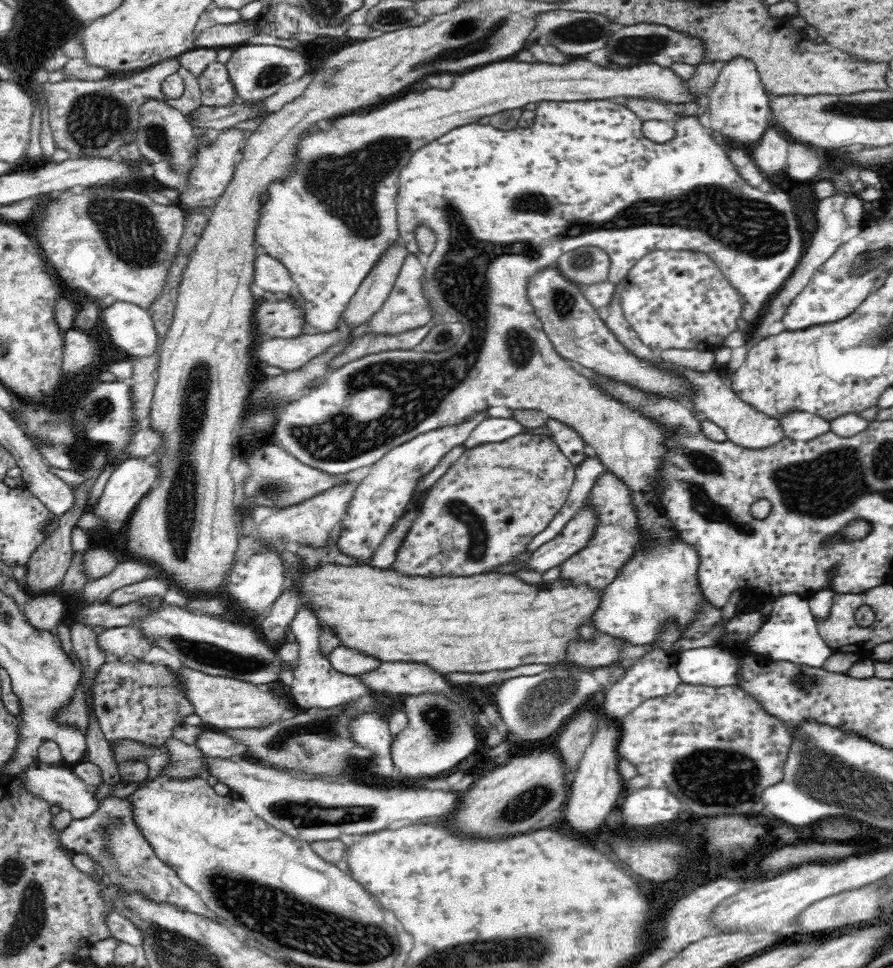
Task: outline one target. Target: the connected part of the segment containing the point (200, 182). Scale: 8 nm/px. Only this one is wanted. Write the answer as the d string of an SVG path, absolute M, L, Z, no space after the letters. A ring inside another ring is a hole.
M230 127L217 132L212 141L212 146L208 146L202 153L197 154L197 163L189 176L189 183L180 190L178 205L188 214L194 208L208 208L216 204L216 200L225 191L228 183L234 176L236 168L236 156L243 152L246 143L246 134L242 129Z

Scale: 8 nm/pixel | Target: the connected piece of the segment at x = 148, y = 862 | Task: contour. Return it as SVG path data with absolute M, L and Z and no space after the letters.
M117 795L106 796L101 802L100 808L88 818L74 819L61 834L61 845L64 849L70 849L73 853L85 853L90 855L94 863L105 874L106 879L119 889L136 891L156 903L167 903L178 907L183 911L192 911L219 922L217 914L214 914L195 890L182 882L178 873L158 859L154 848L142 834L141 828L135 822L135 806L133 802L124 800Z

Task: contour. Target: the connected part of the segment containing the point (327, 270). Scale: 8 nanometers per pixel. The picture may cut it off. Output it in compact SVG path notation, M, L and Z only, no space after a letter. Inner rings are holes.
M570 60L567 63L555 64L528 64L528 62L522 61L498 61L487 65L484 68L474 68L474 72L468 70L464 72L464 76L455 74L453 78L453 85L449 88L431 88L424 91L409 91L406 92L404 98L392 102L390 104L380 104L380 108L364 114L363 112L354 113L351 115L341 115L340 118L333 119L332 124L328 130L320 130L320 132L311 132L306 135L299 142L299 163L295 173L288 177L281 183L272 183L267 190L267 201L261 208L259 221L256 227L256 240L258 244L268 252L270 257L274 256L291 275L294 280L296 290L299 292L300 297L304 302L304 311L307 315L308 322L314 328L318 328L322 333L328 333L331 330L338 328L338 322L341 315L344 313L346 306L350 303L354 294L358 290L358 287L366 276L370 274L371 270L374 270L374 266L384 258L384 254L398 244L398 240L401 237L399 232L399 226L397 225L397 204L396 204L396 180L400 176L400 171L408 164L409 158L416 152L416 149L426 146L429 142L441 138L442 135L456 129L457 127L464 126L468 123L476 123L483 116L492 116L492 114L499 113L508 109L522 109L523 106L530 105L531 103L542 102L542 100L563 100L563 101L596 101L609 98L618 98L622 96L631 96L632 98L660 98L660 100L668 100L668 102L692 102L698 100L698 93L690 90L690 86L683 82L670 67L658 66L656 63L639 63L634 64L634 68L618 68L618 70L612 70L612 68L602 68L602 66L594 66L591 61L588 60Z

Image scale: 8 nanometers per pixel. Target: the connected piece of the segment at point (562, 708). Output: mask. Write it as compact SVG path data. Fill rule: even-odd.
M565 666L536 676L518 676L504 680L502 688L498 688L498 694L495 694L495 707L512 735L534 743L534 740L546 740L559 732L562 722L570 718L578 710L578 706L582 707L582 704L598 696L598 690L599 683L591 672L578 666Z

